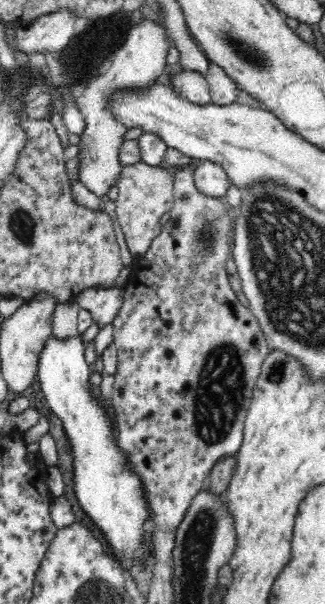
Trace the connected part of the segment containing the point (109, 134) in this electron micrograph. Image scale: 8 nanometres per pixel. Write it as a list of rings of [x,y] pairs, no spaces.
[[[143,20],[129,30],[125,43],[109,59],[104,71],[77,92],[77,106],[86,121],[86,128],[80,135],[81,143],[78,145],[79,181],[95,195],[107,194],[111,185],[120,179],[122,167],[117,155],[125,143],[123,133],[128,130],[113,118],[105,99],[117,89],[133,89],[156,83],[165,73],[166,55],[171,45],[161,24],[153,20]]]

